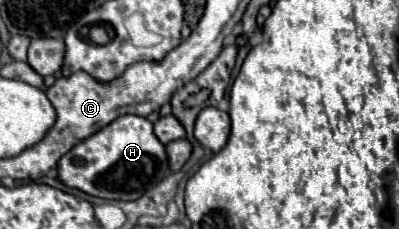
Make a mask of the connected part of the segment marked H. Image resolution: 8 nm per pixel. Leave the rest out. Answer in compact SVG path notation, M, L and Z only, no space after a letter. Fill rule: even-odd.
M122 115L66 153L58 163L58 173L68 187L88 195L112 201L136 201L170 173L170 165L166 147L154 135L154 125L140 115Z

